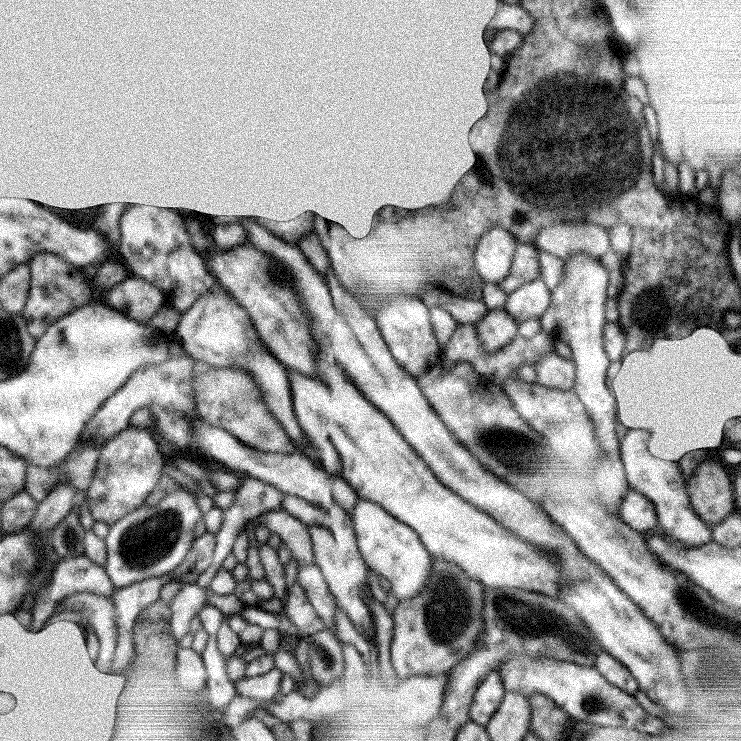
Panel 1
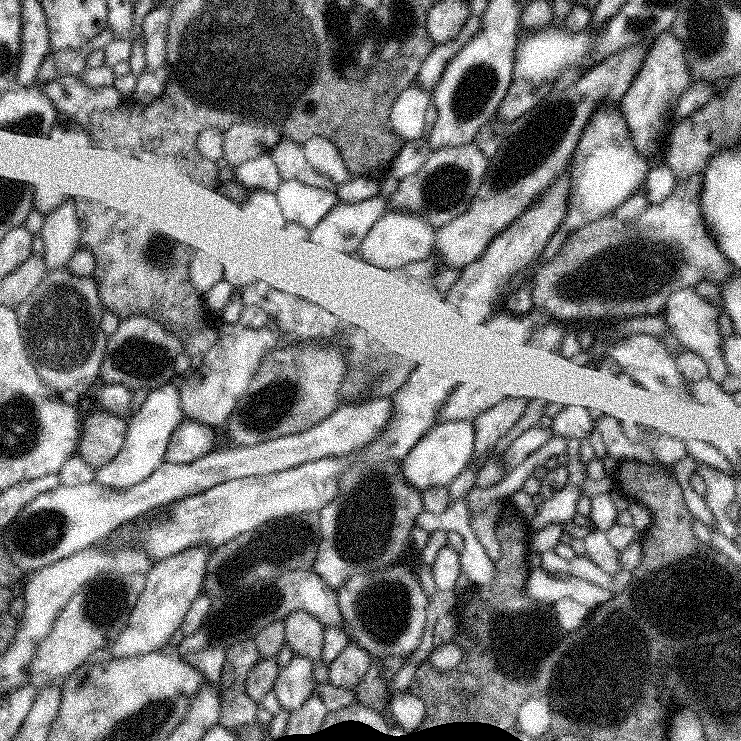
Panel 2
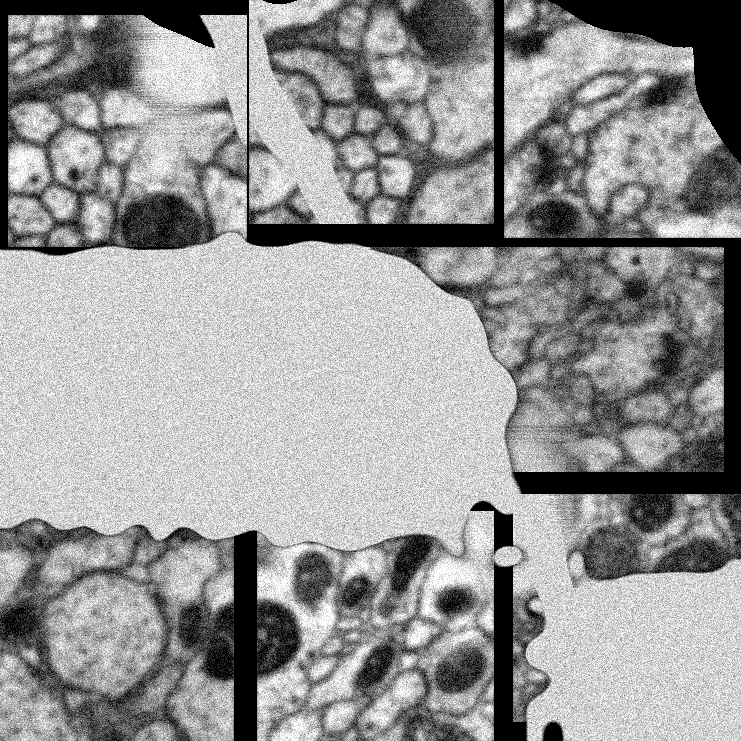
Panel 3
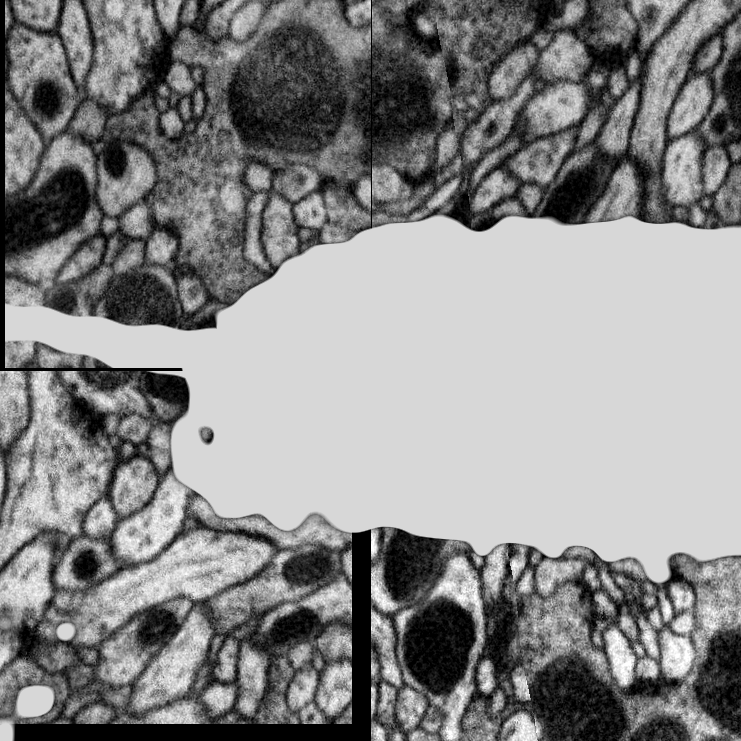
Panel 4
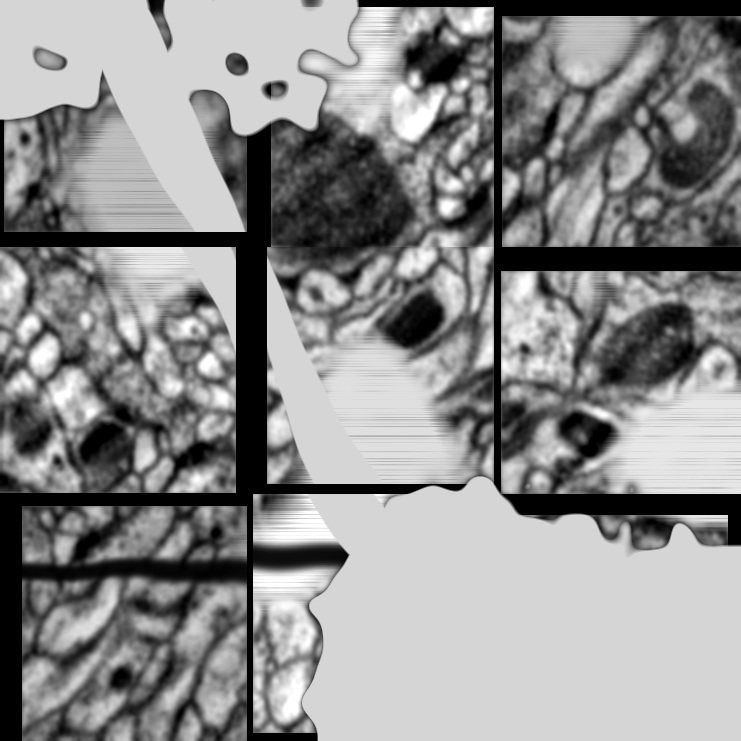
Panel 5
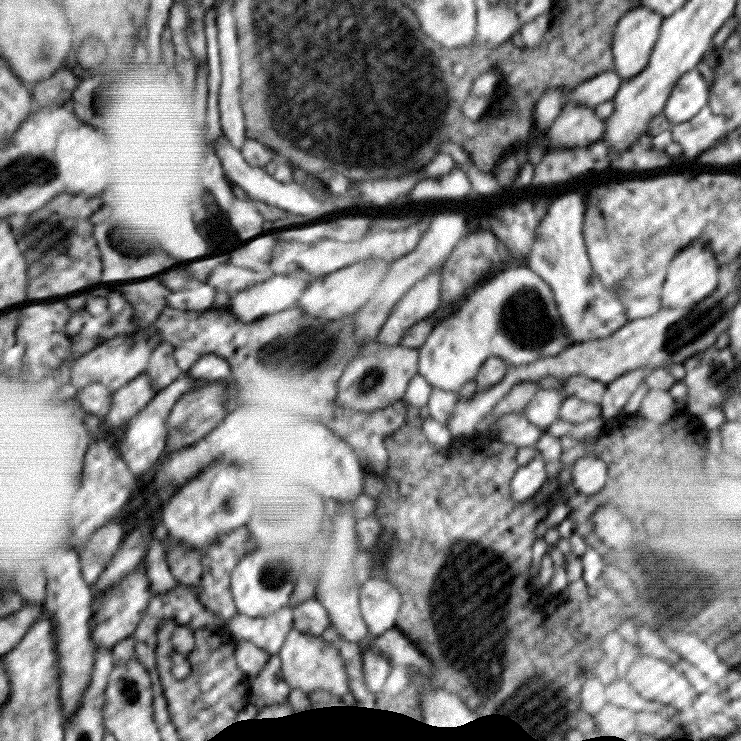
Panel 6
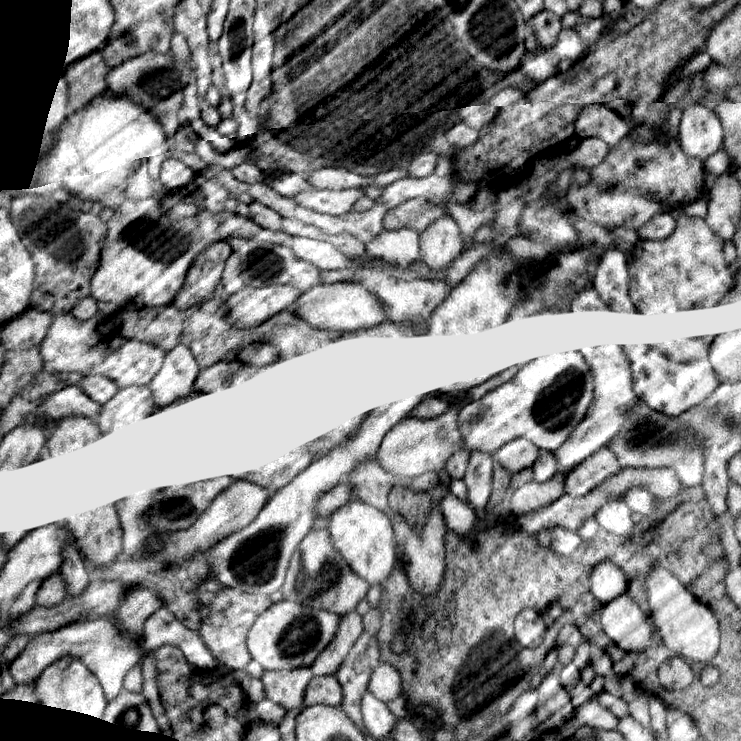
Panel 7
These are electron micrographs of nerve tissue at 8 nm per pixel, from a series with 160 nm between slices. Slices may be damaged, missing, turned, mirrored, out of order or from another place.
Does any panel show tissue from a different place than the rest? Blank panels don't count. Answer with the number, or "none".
3

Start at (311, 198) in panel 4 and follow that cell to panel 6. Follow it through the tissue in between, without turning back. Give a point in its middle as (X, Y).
(291, 198)

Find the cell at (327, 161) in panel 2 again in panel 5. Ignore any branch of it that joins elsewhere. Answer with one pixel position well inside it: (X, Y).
(317, 292)

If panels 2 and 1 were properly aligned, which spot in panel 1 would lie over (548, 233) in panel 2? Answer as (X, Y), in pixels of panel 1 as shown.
(281, 383)

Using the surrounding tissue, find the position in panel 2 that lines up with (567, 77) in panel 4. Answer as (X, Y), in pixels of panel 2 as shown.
(510, 46)

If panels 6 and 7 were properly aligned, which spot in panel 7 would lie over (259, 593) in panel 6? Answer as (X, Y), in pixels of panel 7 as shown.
(277, 663)

